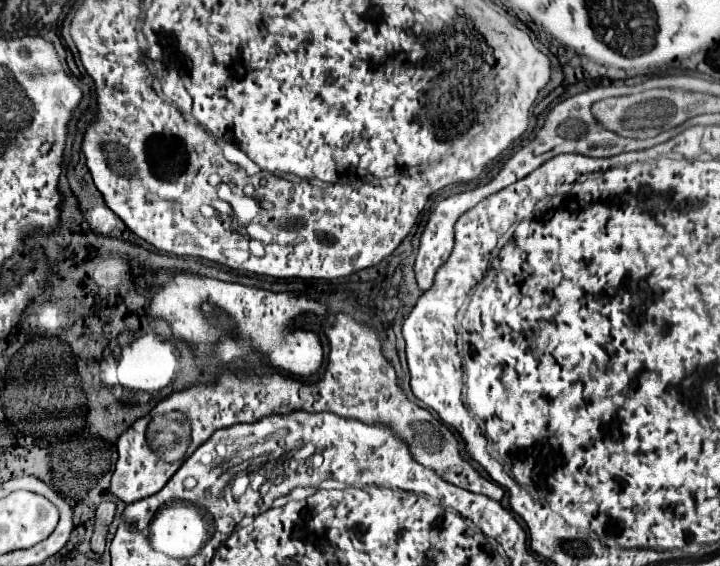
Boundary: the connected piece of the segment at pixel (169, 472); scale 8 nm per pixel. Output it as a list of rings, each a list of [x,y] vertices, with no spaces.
[[[149,414],[149,416],[141,418],[141,420],[137,420],[127,432],[123,432],[119,436],[119,442],[117,442],[119,460],[117,460],[117,468],[113,472],[113,478],[111,478],[111,492],[117,498],[121,498],[123,502],[127,502],[127,504],[157,494],[169,482],[169,478],[179,470],[179,466],[181,466],[179,462],[167,464],[167,462],[159,460],[159,456],[147,446],[145,430],[147,430],[147,424],[151,422],[151,418],[153,416]]]

